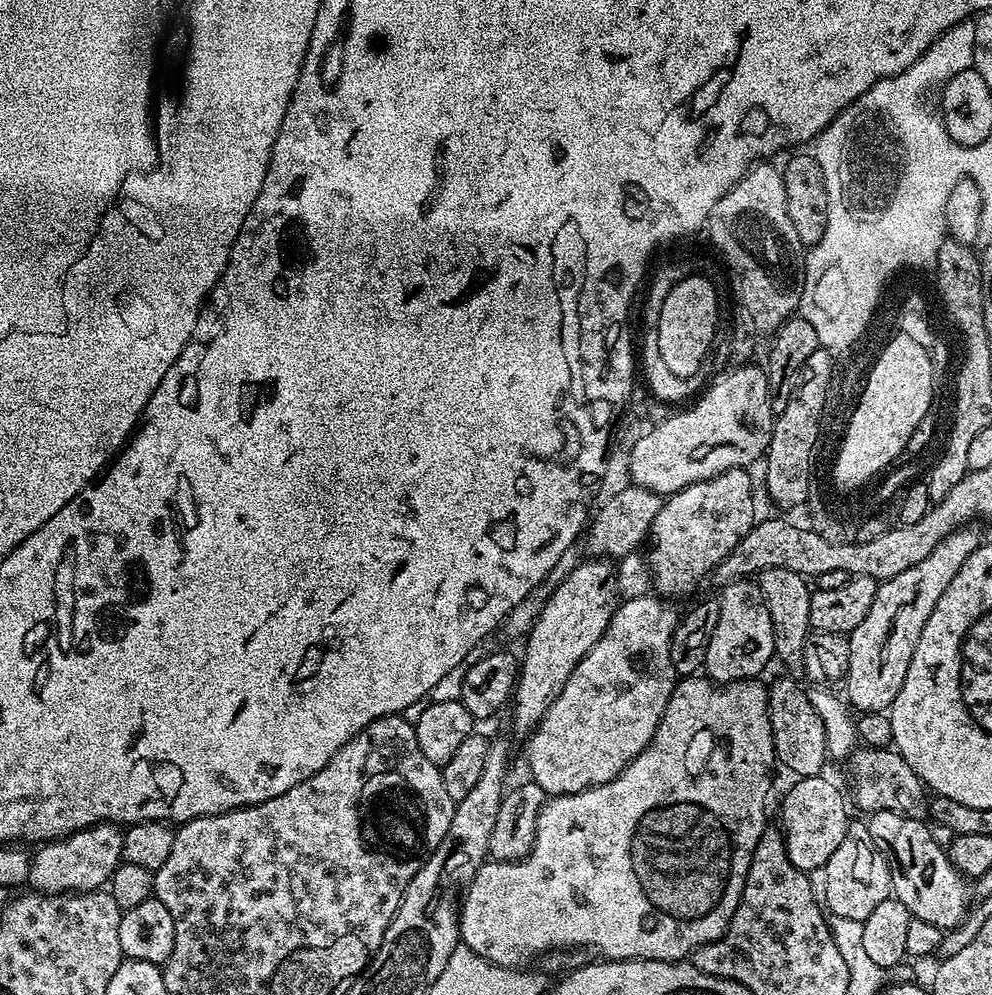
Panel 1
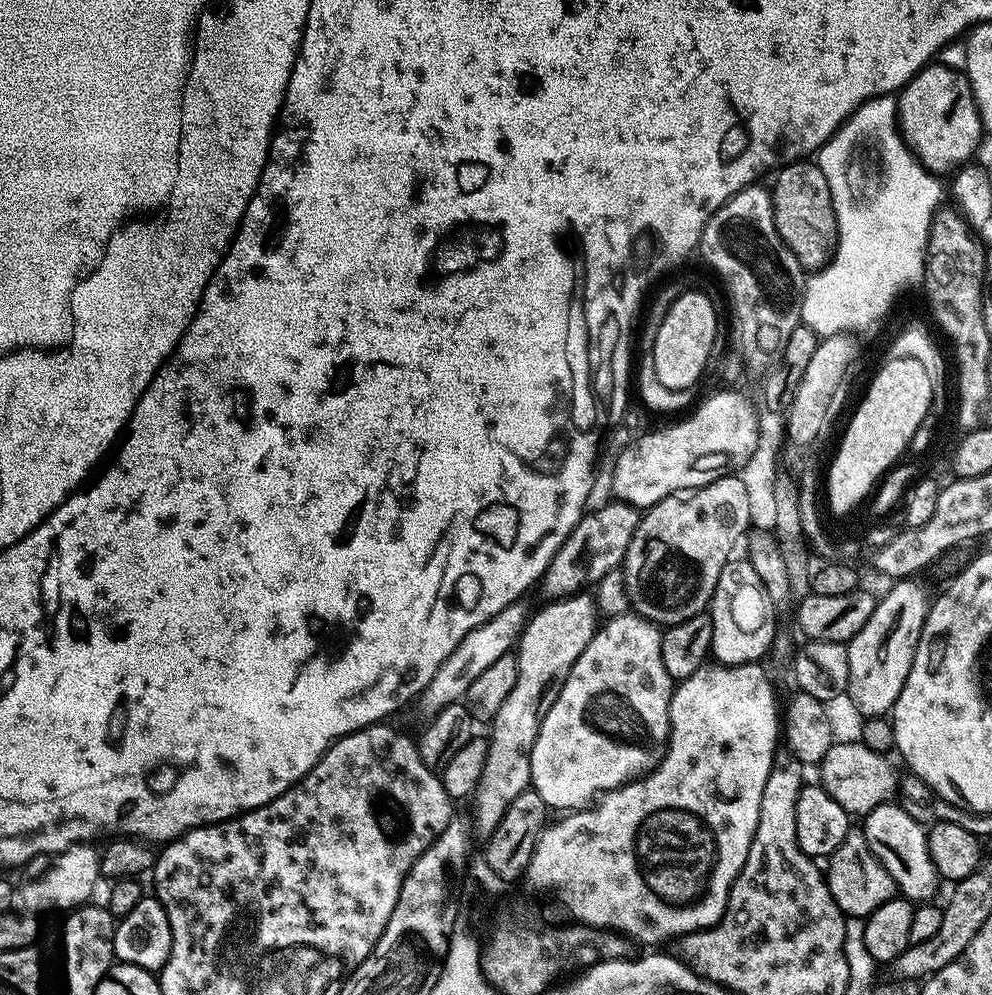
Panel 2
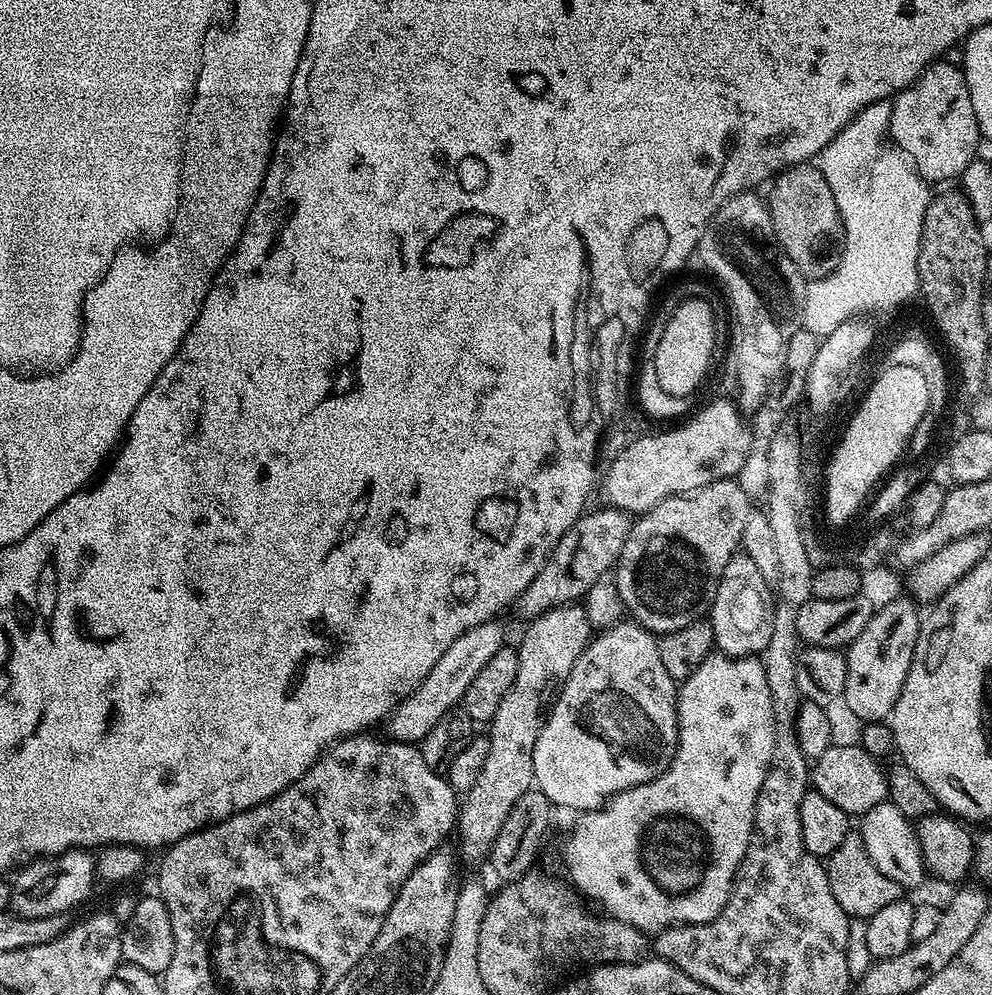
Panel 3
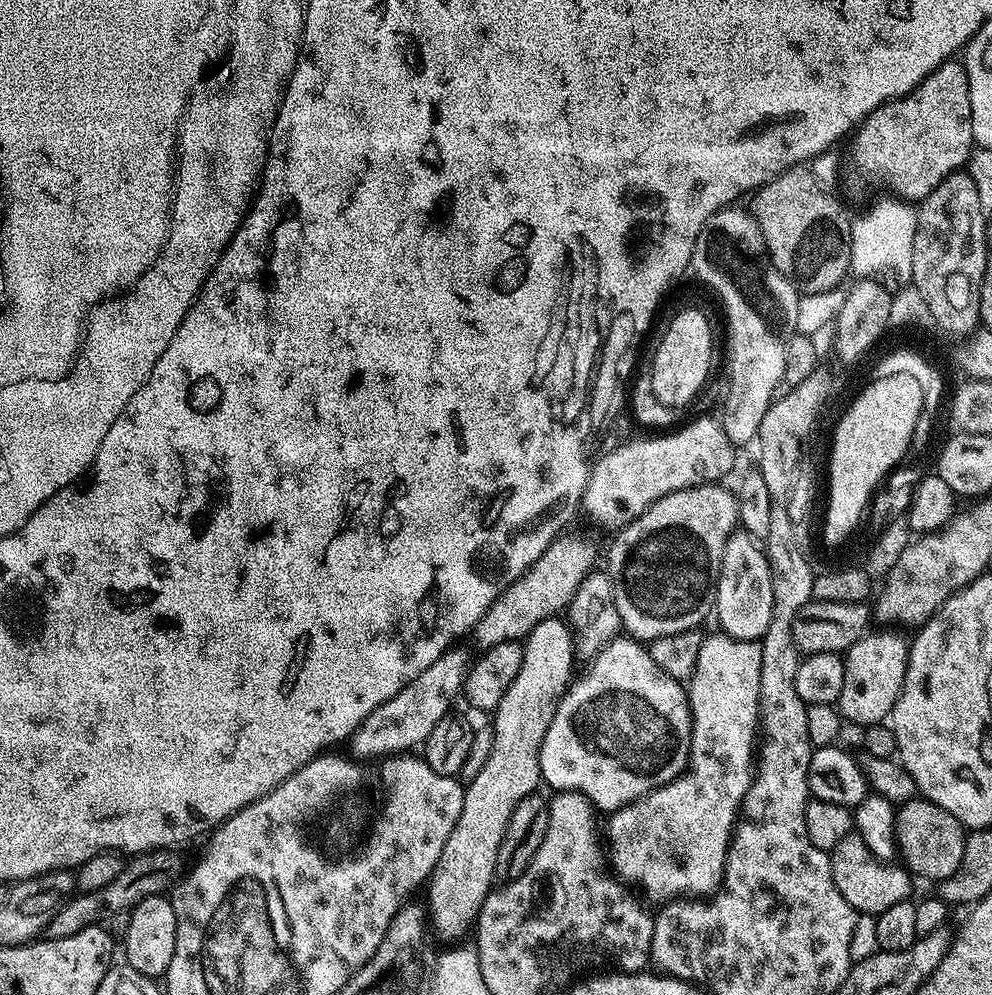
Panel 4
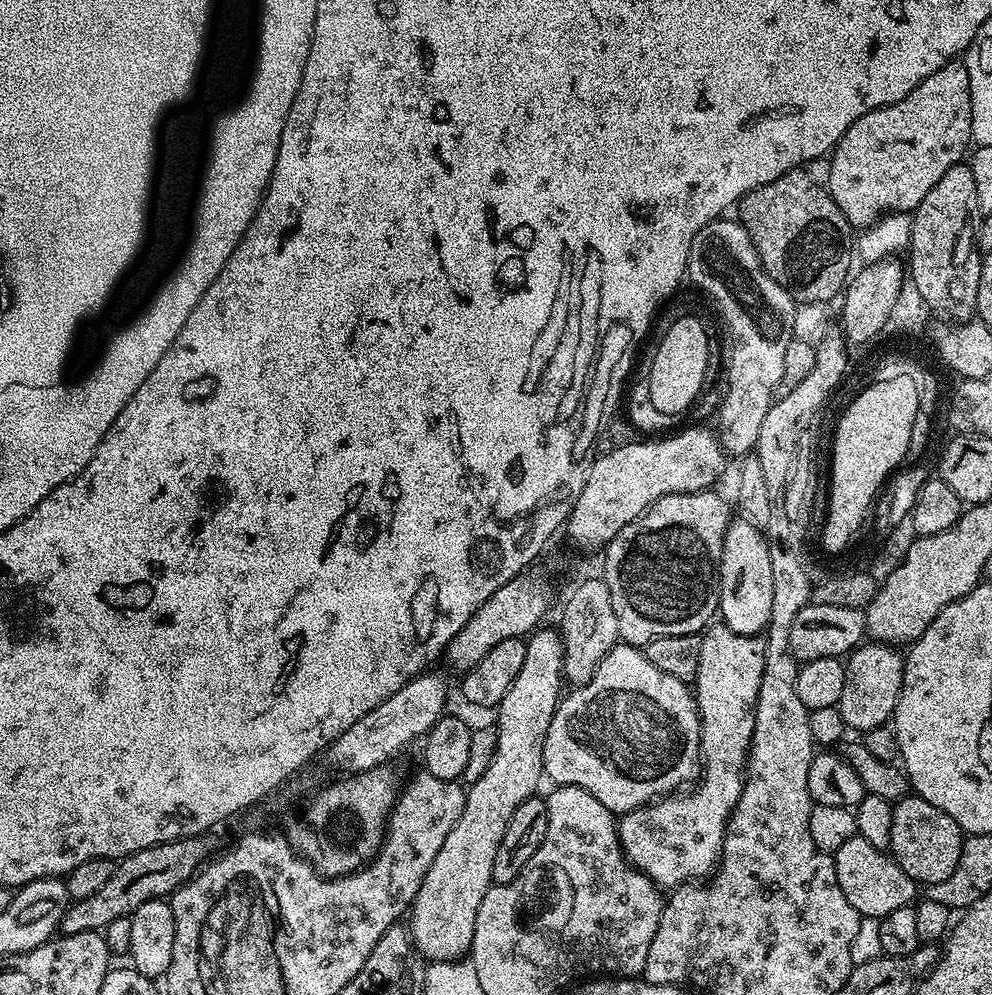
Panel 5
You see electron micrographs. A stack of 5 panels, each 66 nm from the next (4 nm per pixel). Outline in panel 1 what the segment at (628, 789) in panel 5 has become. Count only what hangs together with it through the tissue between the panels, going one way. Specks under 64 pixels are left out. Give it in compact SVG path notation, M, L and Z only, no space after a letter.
M649 594L649 596L636 596L633 600L628 600L623 604L624 601L613 611L608 628L602 634L602 638L598 638L598 642L594 642L592 649L584 655L582 662L578 662L578 666L570 674L562 694L558 694L558 698L550 706L550 710L542 718L542 722L536 727L536 731L527 737L528 768L532 771L531 779L549 797L573 796L575 792L584 792L588 788L597 788L599 784L605 784L613 780L652 741L656 733L656 727L658 727L660 719L664 716L672 691L675 690L678 683L678 677L670 662L670 638L676 629L678 612L675 612L672 608L667 608L667 606L672 606L652 594Z

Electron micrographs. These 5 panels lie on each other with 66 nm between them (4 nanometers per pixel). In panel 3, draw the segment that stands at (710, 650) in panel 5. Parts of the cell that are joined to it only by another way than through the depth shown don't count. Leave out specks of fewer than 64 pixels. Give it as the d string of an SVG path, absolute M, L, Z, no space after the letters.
M713 654L706 657L702 666L698 666L698 670L694 670L694 674L690 674L690 678L686 678L679 685L676 698L676 725L680 728L676 739L676 755L673 756L668 769L661 776L655 776L650 782L618 793L599 810L585 811L581 815L584 817L573 826L572 833L565 838L564 845L560 848L560 860L568 871L567 879L571 887L581 897L589 896L594 903L601 904L604 907L601 909L613 920L620 920L623 924L634 926L645 934L664 932L673 924L705 924L718 918L718 914L722 914L726 906L728 895L732 892L732 882L736 879L736 872L752 842L756 799L762 790L762 782L766 778L768 767L772 765L772 752L776 748L776 723L772 717L770 686L766 686L763 659L759 655L733 658L723 654Z

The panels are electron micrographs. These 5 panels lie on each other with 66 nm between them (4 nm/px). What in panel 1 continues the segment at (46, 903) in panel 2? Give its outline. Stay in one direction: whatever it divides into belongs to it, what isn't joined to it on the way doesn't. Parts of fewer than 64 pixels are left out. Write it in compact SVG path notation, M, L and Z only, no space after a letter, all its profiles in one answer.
M95 824L93 828L84 828L81 832L72 832L63 840L53 840L39 845L37 852L31 853L32 865L28 875L27 887L36 894L79 894L103 889L114 870L122 862L123 831L115 824Z

